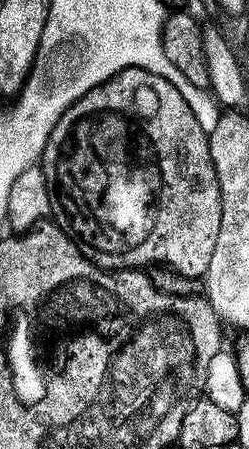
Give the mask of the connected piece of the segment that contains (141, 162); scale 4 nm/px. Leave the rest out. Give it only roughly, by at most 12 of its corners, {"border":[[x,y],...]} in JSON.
{"border":[[164,76],[62,114],[56,202],[110,272],[205,275],[222,197]]}

